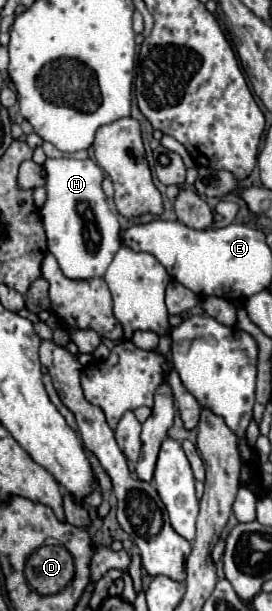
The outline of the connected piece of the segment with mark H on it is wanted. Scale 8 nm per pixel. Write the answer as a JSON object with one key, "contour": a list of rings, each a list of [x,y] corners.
{"contour":[[[46,159],[46,201],[40,209],[48,237],[48,251],[58,259],[60,269],[72,279],[104,275],[112,257],[120,249],[120,225],[110,211],[102,191],[104,173],[92,159]]]}

